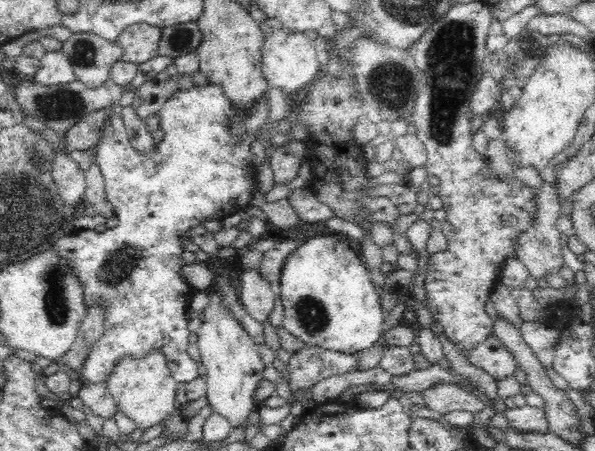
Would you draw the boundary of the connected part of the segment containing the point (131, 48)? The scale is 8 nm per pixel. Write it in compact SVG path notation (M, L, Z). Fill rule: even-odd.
M133 24L125 28L114 42L123 48L123 60L139 65L159 54L160 31L156 25Z

